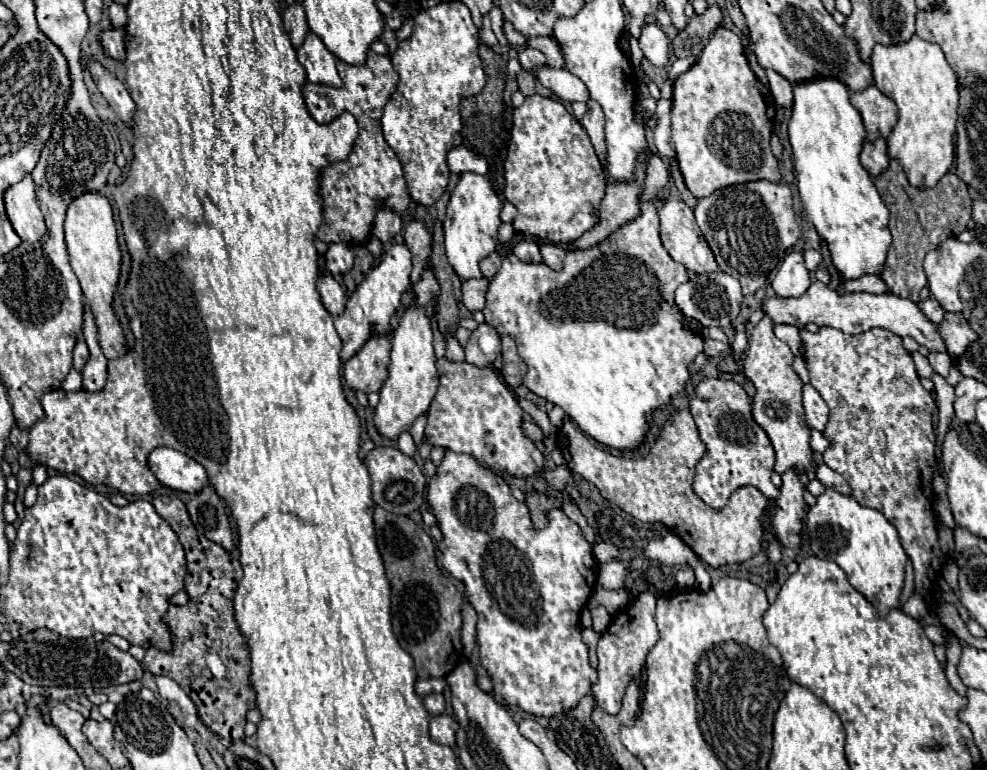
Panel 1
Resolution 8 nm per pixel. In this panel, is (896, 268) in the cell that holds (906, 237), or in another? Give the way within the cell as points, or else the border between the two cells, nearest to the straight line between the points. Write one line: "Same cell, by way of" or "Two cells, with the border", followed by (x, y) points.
Same cell, by way of (904, 253)

